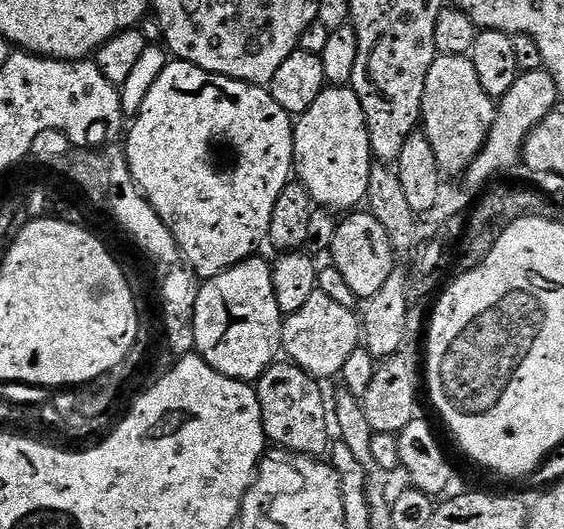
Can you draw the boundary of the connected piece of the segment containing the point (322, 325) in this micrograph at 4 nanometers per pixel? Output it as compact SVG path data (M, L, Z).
M317 292L309 296L309 300L305 300L297 312L284 317L282 353L316 380L338 379L345 368L345 360L349 360L349 356L353 356L360 346L360 315L324 294Z

